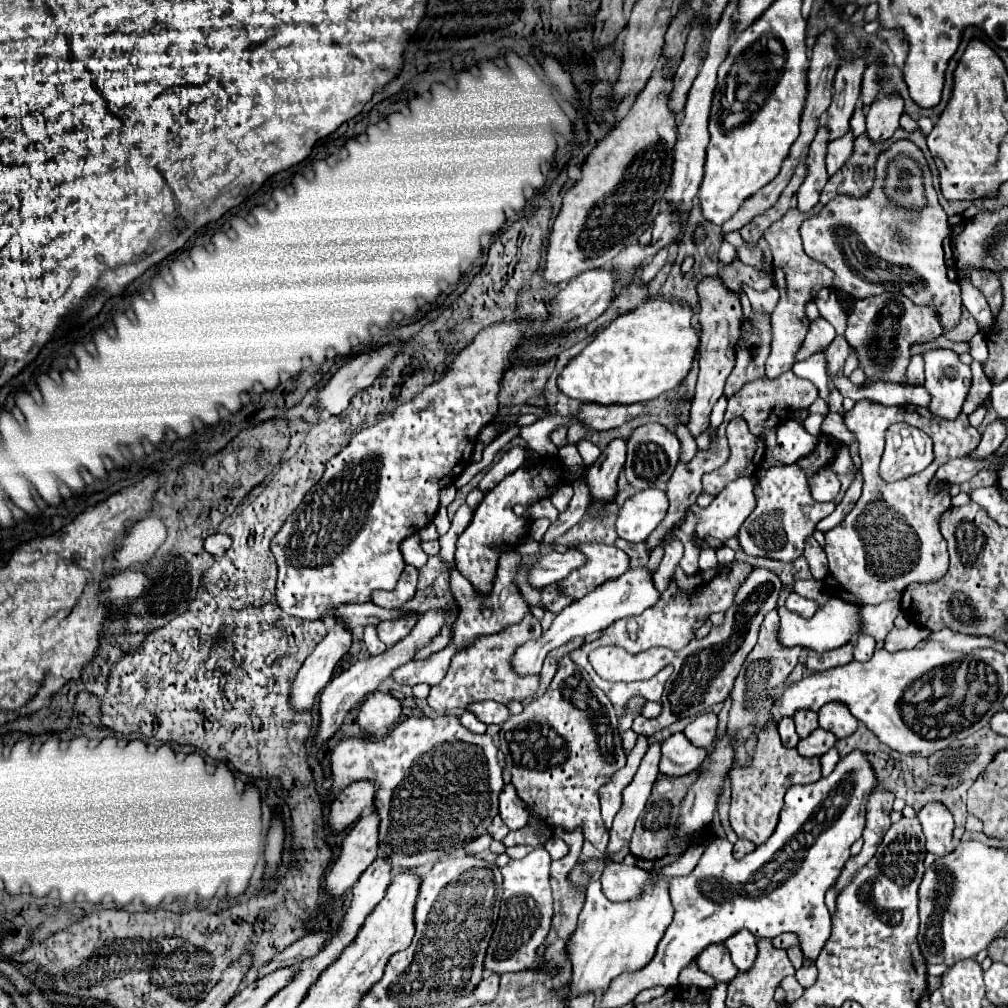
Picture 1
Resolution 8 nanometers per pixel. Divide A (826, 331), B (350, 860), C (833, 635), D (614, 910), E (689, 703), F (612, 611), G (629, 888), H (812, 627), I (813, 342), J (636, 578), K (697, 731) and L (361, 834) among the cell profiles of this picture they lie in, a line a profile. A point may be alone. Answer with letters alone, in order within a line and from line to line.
A I
B L
C H
D
E
F J
G
K

